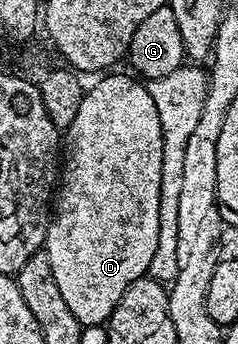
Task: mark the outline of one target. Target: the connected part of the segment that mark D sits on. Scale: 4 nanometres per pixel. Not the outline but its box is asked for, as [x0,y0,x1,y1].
[43,72,163,327]

